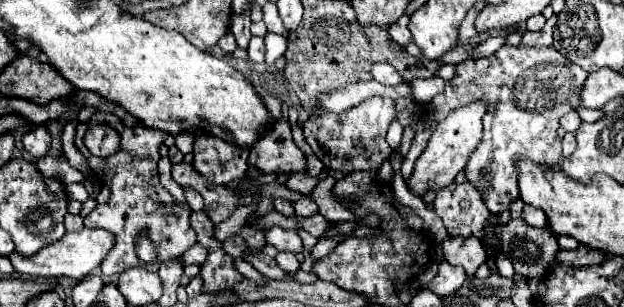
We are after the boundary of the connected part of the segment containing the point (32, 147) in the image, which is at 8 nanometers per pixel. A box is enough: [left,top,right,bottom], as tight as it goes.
[24,125,50,159]

